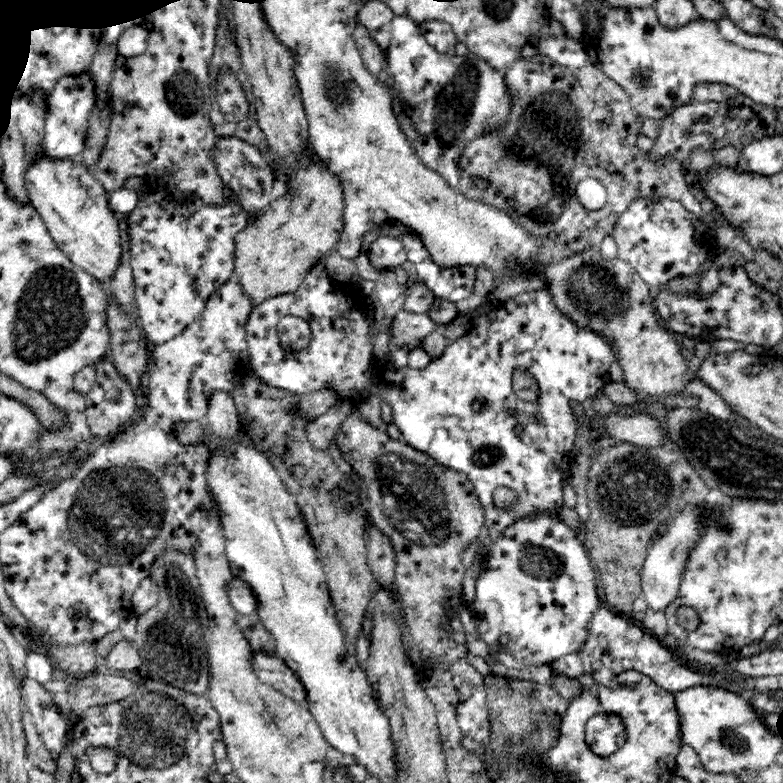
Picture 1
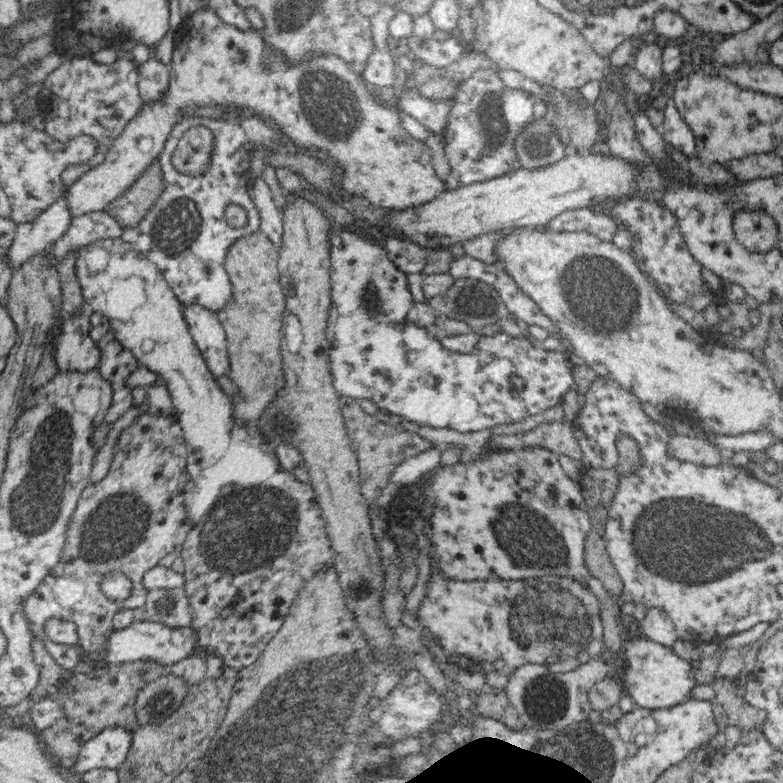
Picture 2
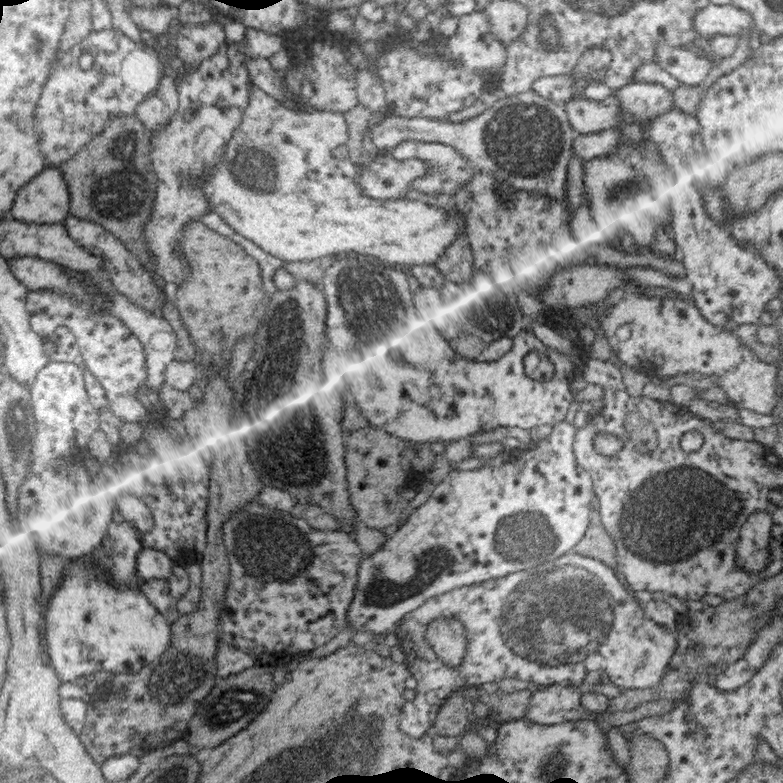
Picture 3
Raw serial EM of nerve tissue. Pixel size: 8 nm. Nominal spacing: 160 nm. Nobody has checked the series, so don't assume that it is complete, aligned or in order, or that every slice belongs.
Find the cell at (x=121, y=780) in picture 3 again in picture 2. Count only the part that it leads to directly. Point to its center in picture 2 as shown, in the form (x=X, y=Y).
(x=110, y=748)

